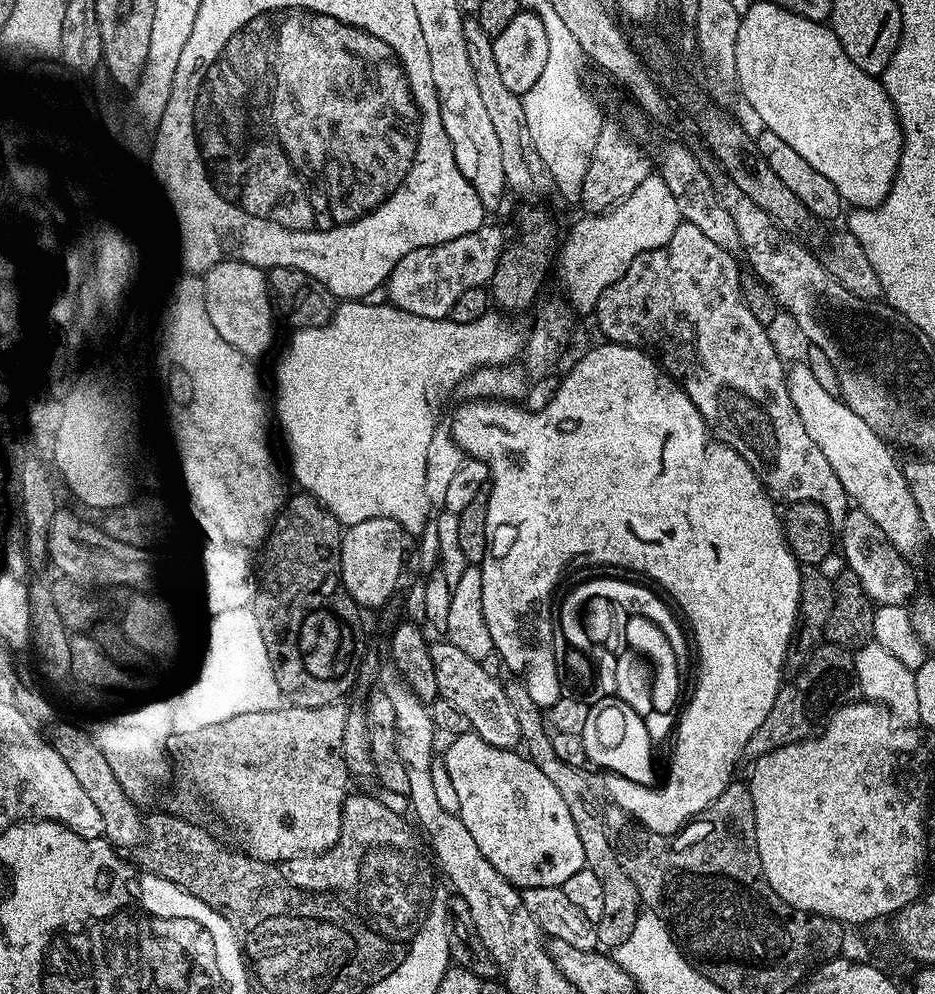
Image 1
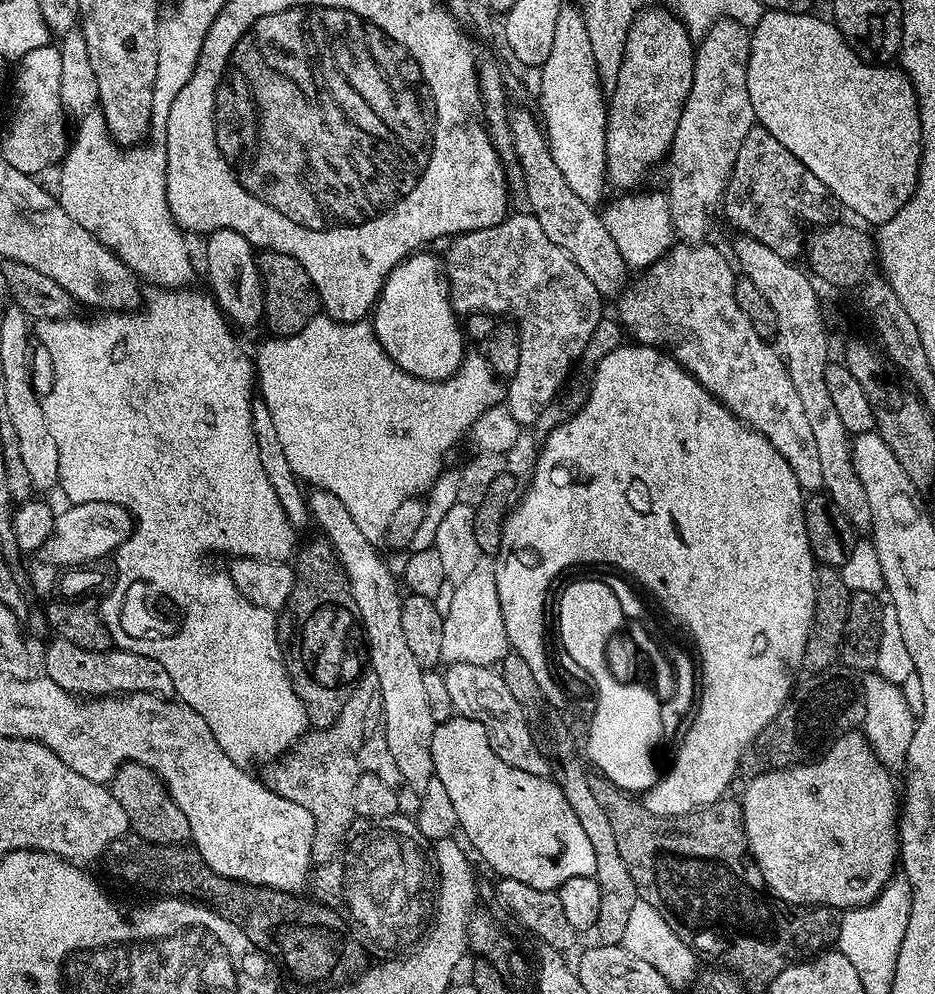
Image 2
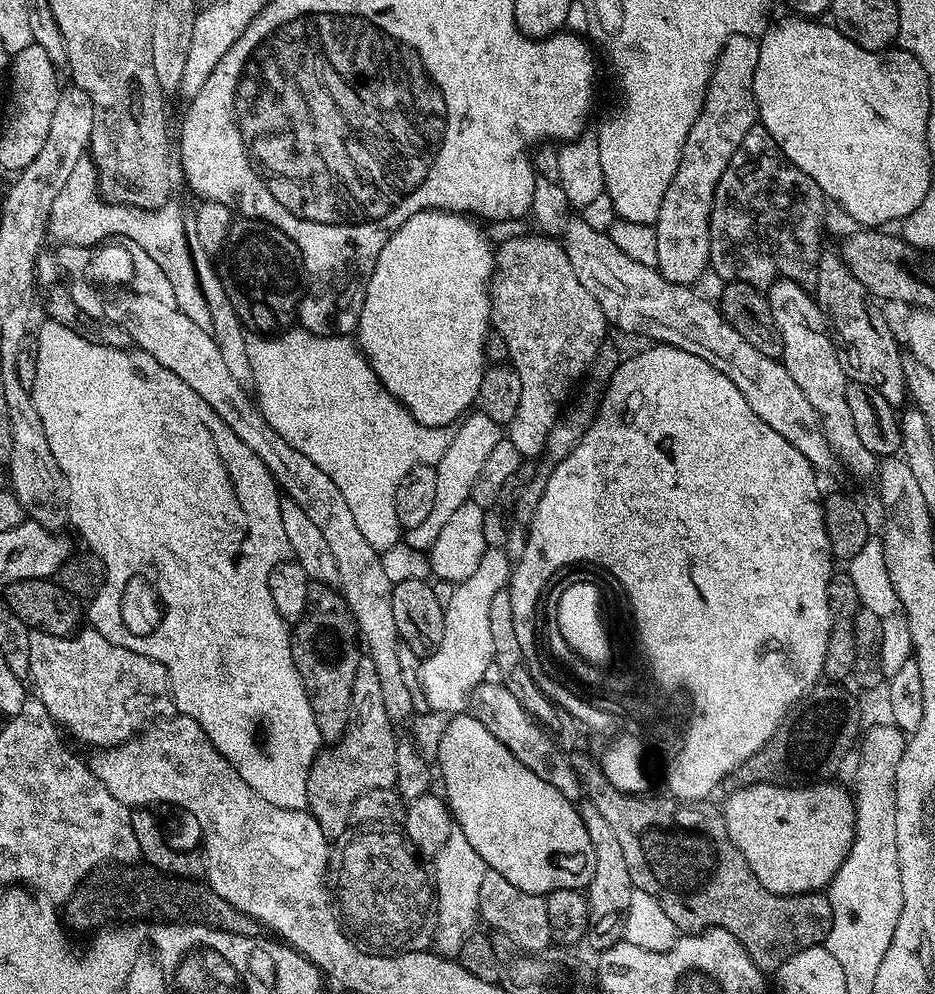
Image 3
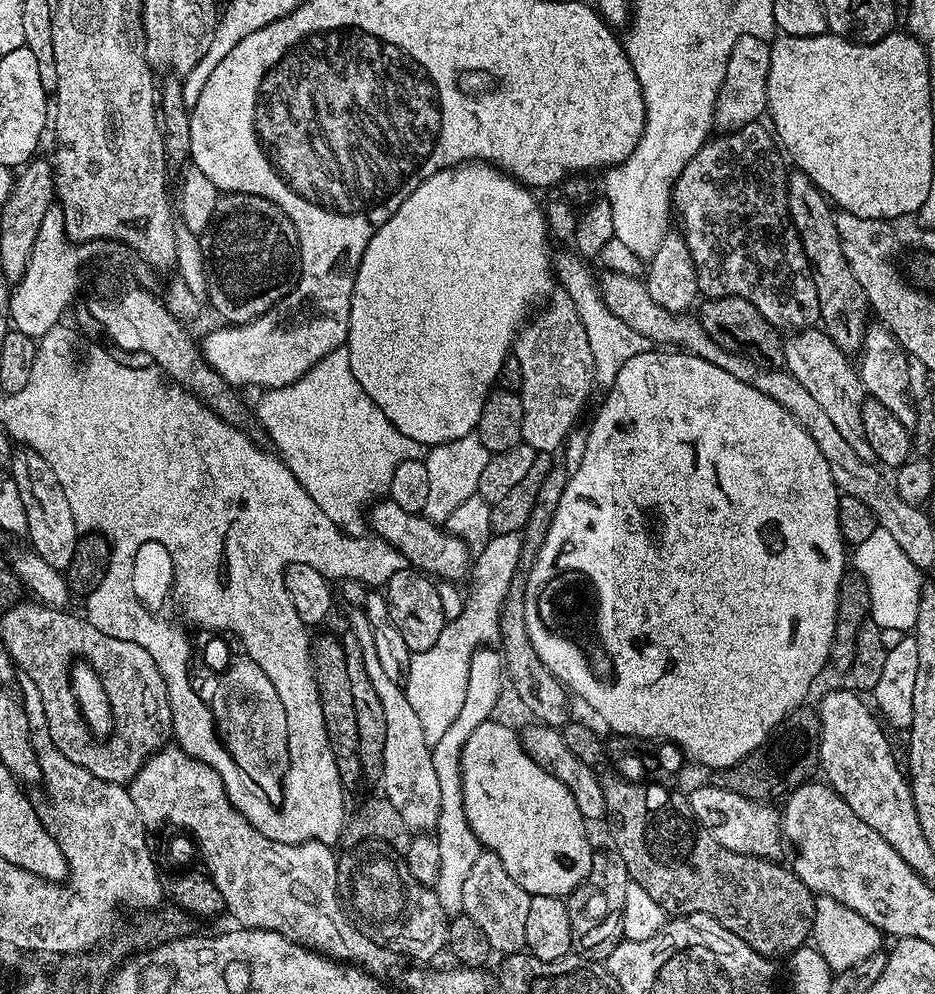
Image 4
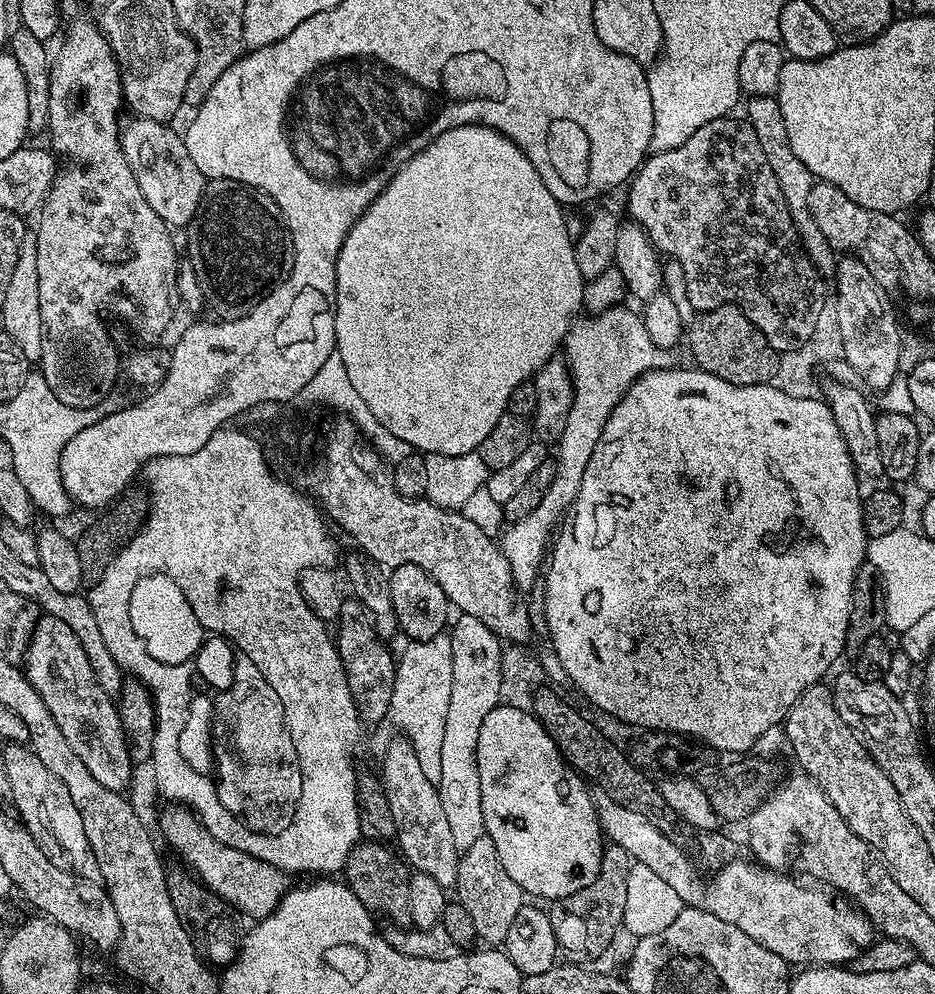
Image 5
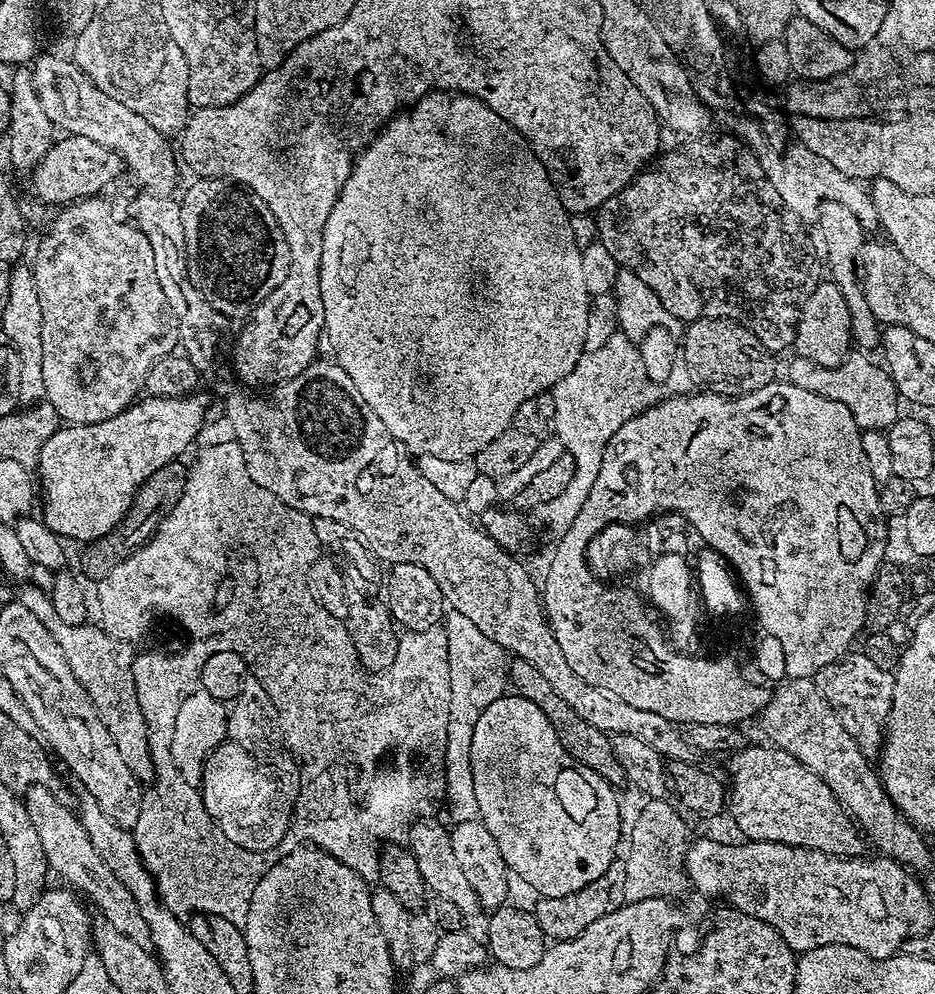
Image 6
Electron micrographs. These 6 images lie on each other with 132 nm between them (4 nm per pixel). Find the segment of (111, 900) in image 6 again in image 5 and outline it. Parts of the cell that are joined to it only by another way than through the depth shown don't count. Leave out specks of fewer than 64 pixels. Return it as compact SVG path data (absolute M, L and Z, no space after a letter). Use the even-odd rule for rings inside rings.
M8 742L3 746L2 758L6 762L6 782L10 782L11 807L24 829L32 835L42 854L58 866L58 870L66 870L78 878L100 884L98 858L94 858L86 838L86 826L82 826L82 814L78 814L78 806L74 806L74 798L70 798L70 790L62 786L62 778L57 778L27 743Z

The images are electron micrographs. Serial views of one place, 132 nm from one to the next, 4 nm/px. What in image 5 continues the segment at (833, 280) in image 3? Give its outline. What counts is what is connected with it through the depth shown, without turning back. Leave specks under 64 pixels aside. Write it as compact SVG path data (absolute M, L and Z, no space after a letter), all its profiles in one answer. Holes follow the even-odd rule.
M753 96L747 102L749 104L746 123L754 130L754 134L758 134L758 143L762 145L762 151L766 153L766 162L770 162L770 170L774 170L774 178L778 178L782 198L794 222L796 239L800 241L800 245L816 271L825 278L831 277L835 273L838 256L832 243L826 238L826 234L818 230L818 222L814 222L814 214L810 210L810 194L814 177L798 159L798 154L790 150L790 138L786 135L786 121L782 118L782 106L778 106L775 96Z

